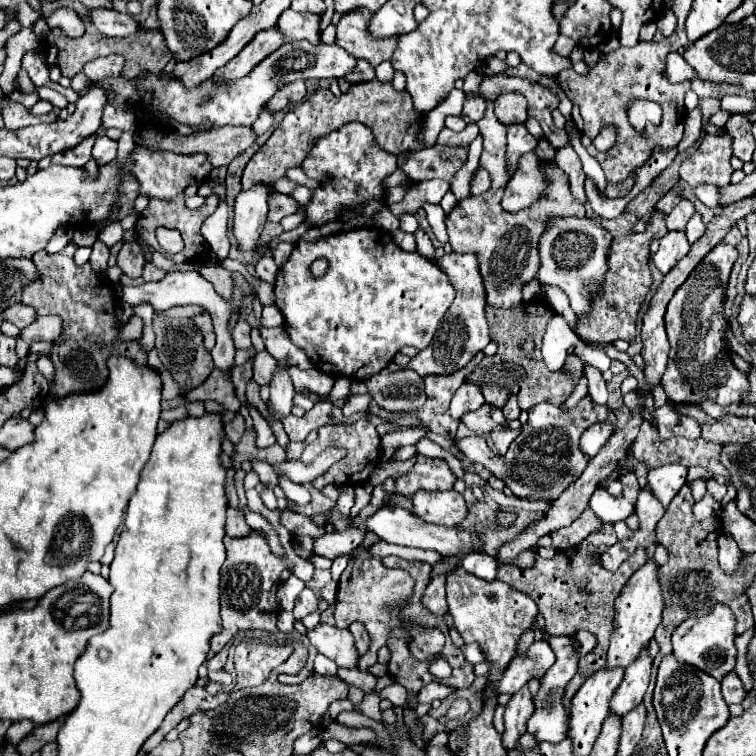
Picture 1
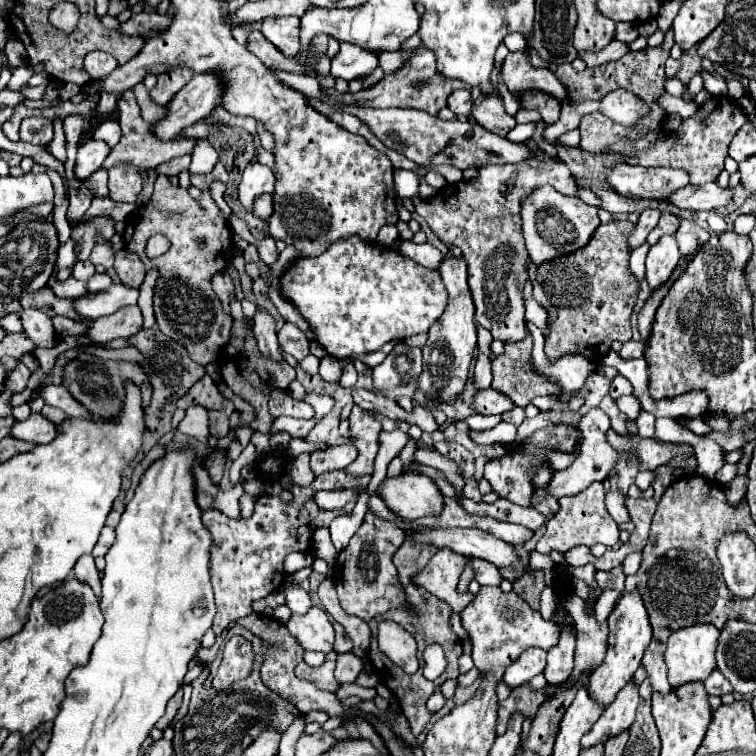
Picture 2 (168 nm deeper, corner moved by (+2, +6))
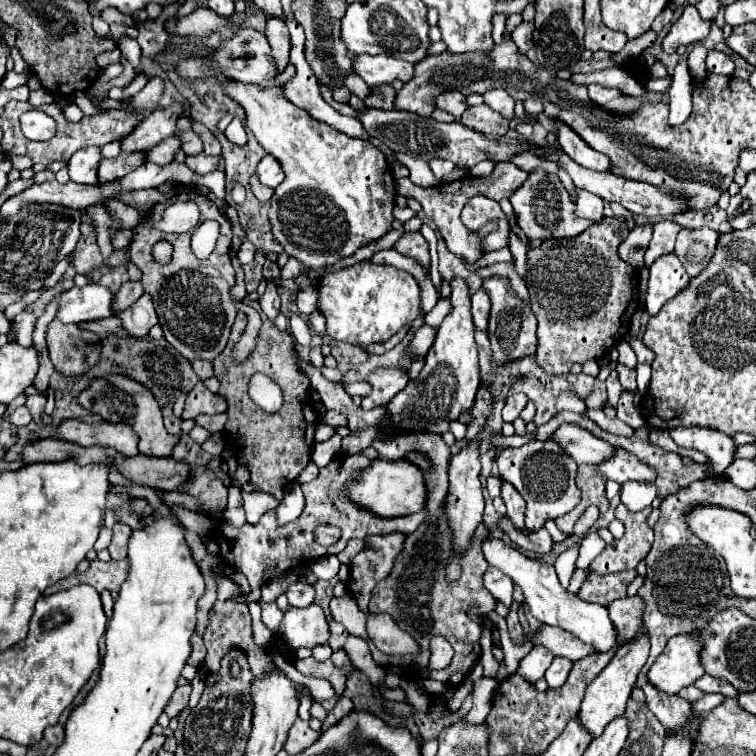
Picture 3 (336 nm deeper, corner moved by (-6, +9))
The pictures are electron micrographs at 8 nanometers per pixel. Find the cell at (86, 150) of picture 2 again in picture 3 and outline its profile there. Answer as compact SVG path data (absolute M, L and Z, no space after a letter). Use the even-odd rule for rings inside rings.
M84 147L72 155L68 161L70 165L70 179L74 183L88 183L88 185L100 185L96 179L96 167L100 163L100 147Z

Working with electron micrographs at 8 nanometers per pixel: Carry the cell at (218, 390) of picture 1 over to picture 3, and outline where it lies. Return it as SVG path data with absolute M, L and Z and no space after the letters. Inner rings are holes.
M202 381L196 383L196 387L188 393L186 397L186 407L182 413L182 419L196 419L200 413L226 413L228 411L228 401L206 389L206 385Z

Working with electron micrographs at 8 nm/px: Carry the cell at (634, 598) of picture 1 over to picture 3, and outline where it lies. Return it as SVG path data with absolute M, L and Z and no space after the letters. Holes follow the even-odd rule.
M642 629L640 633L636 633L636 643L624 643L616 655L612 657L612 661L608 663L608 667L588 685L586 689L586 695L584 695L584 701L582 701L582 707L580 707L580 713L578 713L578 719L580 723L594 735L598 737L604 727L618 715L624 713L626 709L626 701L630 699L630 693L636 685L636 677L640 673L640 669L644 667L646 659L648 659L648 653L650 653L650 637L648 637L648 631Z

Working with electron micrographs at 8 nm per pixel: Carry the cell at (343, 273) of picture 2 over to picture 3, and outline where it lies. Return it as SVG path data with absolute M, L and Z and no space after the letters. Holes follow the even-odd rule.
M360 261L340 271L326 273L318 281L318 295L318 309L326 317L328 335L360 349L366 349L372 343L384 343L396 335L400 327L406 327L418 315L424 315L416 279L402 269L372 261Z

